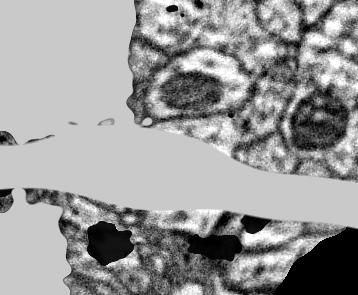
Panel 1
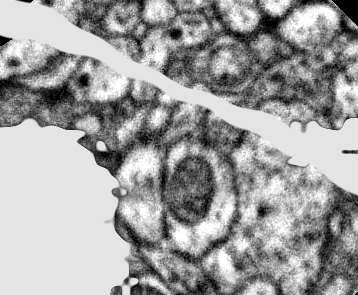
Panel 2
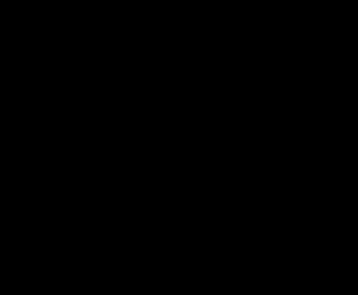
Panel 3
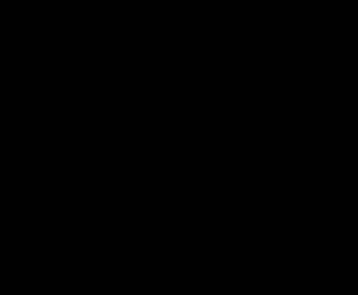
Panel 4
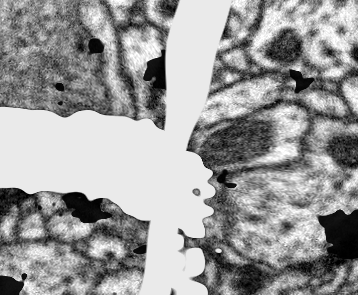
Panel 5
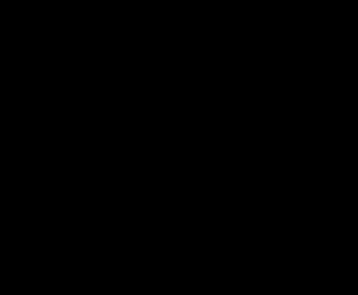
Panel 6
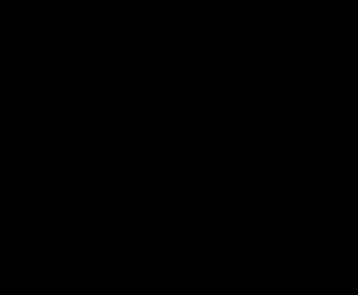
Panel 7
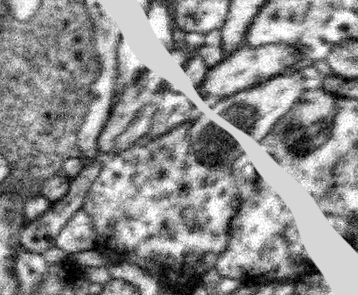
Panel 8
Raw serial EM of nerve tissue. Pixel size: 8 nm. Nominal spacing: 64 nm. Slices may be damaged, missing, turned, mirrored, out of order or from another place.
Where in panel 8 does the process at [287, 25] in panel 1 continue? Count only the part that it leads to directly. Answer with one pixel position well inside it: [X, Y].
[352, 62]

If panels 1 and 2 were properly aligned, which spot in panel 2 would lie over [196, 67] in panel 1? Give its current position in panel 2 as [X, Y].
[217, 193]

